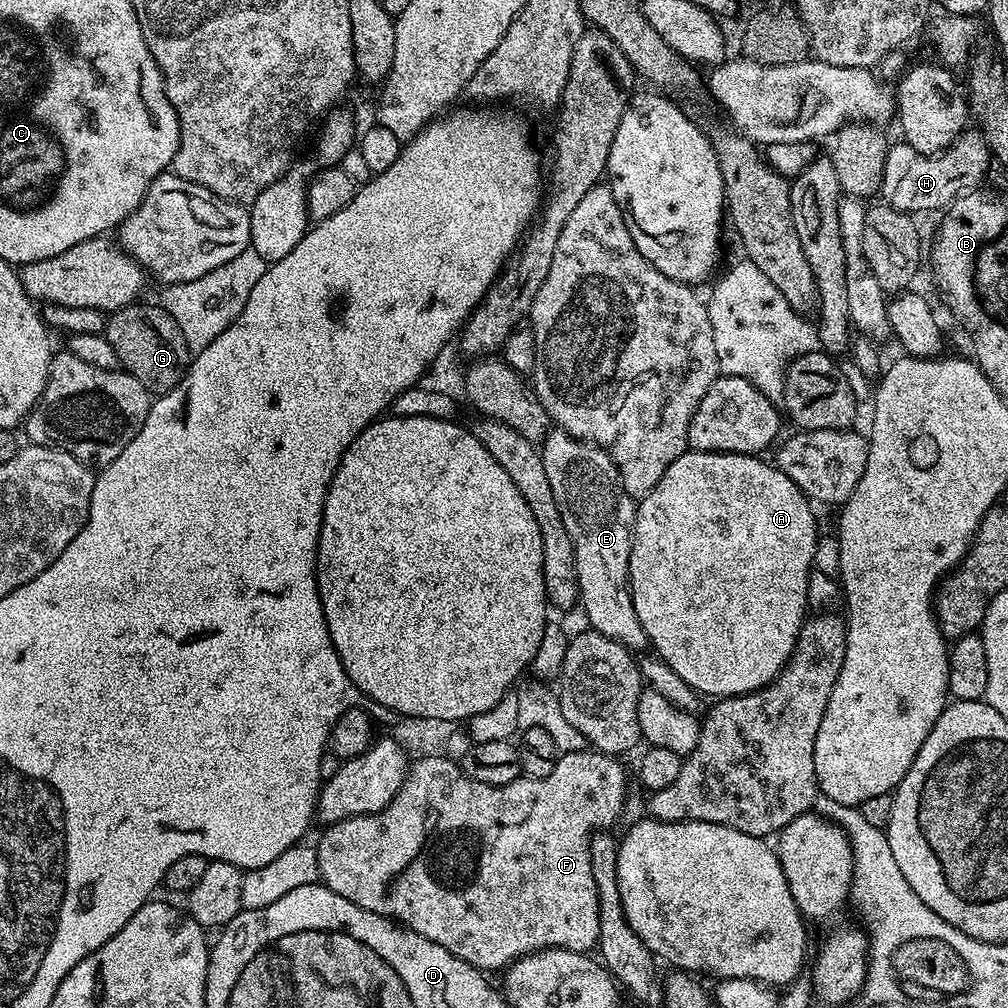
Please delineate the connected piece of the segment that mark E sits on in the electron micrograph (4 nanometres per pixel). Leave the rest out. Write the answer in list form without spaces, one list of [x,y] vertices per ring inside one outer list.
[[[552,430],[542,441],[540,457],[546,466],[554,502],[558,502],[558,514],[562,514],[562,523],[566,525],[566,534],[570,534],[570,542],[574,542],[580,587],[578,604],[581,609],[584,607],[584,612],[592,623],[589,624],[591,631],[601,632],[606,638],[618,641],[623,648],[629,650],[647,649],[648,635],[646,630],[642,630],[642,622],[638,622],[638,614],[634,614],[632,587],[628,585],[628,563],[632,549],[632,527],[636,524],[637,501],[624,492],[616,464],[610,454],[597,444],[575,440],[568,432]]]

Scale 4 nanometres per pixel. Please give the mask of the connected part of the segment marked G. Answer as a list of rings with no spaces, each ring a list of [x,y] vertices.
[[[144,303],[127,304],[111,313],[102,334],[108,339],[110,346],[114,346],[120,368],[138,378],[138,382],[146,386],[148,393],[164,396],[174,390],[174,386],[178,386],[188,373],[190,353],[186,338],[182,338],[182,330],[178,330],[178,322],[174,322],[174,318],[170,318],[170,314],[159,303]]]

